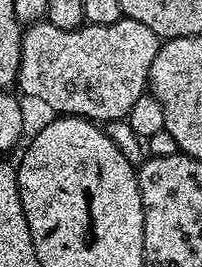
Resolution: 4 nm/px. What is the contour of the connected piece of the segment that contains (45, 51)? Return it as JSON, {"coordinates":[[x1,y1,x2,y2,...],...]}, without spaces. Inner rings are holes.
{"coordinates":[[125,17,112,25,86,23,71,31,56,29,56,25,45,21,32,23,22,32,16,87,23,96,51,107,59,116,122,121,132,105,147,94,152,61,156,61,159,46,158,35,148,25]]}

